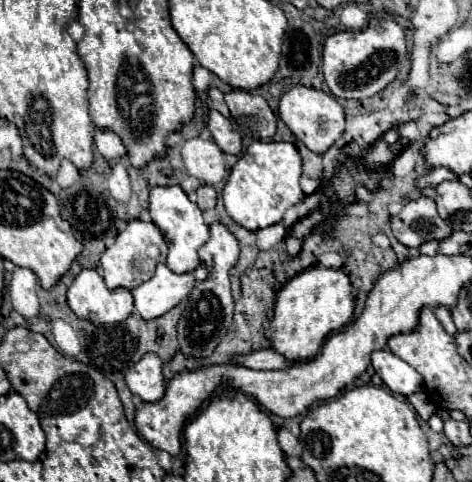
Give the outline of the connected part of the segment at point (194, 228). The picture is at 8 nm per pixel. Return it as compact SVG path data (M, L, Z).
M156 186L150 190L150 218L152 222L160 228L168 242L168 256L166 256L166 266L174 274L186 274L196 270L200 266L198 260L198 248L208 242L208 226L204 224L200 208L184 194L180 186Z

